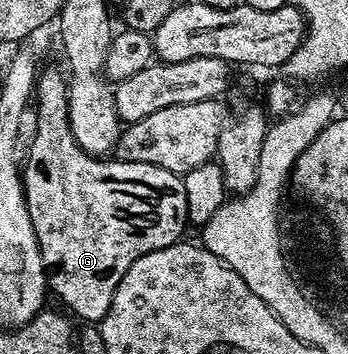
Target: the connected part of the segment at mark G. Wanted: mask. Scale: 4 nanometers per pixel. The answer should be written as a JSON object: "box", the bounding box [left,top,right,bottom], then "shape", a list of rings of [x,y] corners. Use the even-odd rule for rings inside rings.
{"box":[21,67,187,322],"shape":[[[44,67],[38,73],[38,79],[35,81],[34,86],[33,96],[35,101],[33,112],[35,108],[35,133],[31,136],[31,145],[27,148],[27,156],[25,152],[25,163],[21,168],[24,198],[27,202],[29,217],[32,219],[33,230],[36,231],[41,258],[46,268],[47,282],[53,296],[55,292],[56,298],[64,304],[62,307],[72,317],[78,318],[80,316],[83,320],[101,322],[113,302],[113,294],[117,290],[121,278],[125,278],[125,270],[129,270],[129,266],[133,266],[133,262],[137,262],[137,258],[149,254],[153,250],[161,250],[170,244],[180,243],[182,236],[179,235],[182,234],[183,224],[185,225],[185,221],[187,220],[185,186],[183,185],[183,177],[180,173],[161,170],[161,166],[149,166],[149,162],[125,162],[124,160],[116,160],[114,158],[96,158],[89,155],[88,152],[83,152],[81,146],[77,146],[77,142],[73,138],[73,130],[69,126],[69,106],[67,105],[68,77],[65,75],[62,67],[59,67],[60,69],[46,68]]]}

